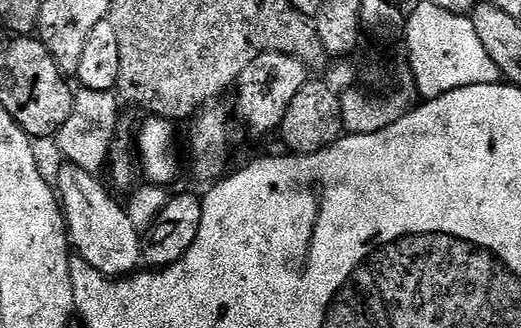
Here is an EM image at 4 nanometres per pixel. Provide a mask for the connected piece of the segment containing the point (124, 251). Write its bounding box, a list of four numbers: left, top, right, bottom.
[56,163,143,278]

